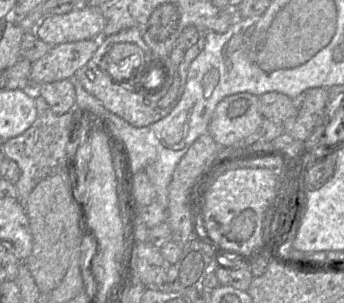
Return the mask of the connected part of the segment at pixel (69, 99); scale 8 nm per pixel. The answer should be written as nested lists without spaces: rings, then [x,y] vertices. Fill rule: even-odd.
[[[61,80],[33,86],[32,90],[43,97],[51,110],[58,116],[76,110],[76,94],[73,80]]]

